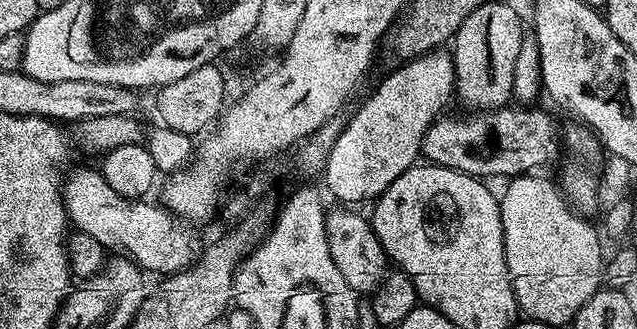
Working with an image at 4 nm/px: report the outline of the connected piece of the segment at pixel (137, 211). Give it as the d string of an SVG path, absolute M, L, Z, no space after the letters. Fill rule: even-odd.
M82 166L71 178L69 175L62 188L62 199L66 202L66 213L75 231L92 236L92 240L99 242L107 251L133 259L135 265L143 271L151 270L152 273L158 274L157 276L178 274L182 270L190 269L204 250L204 242L198 239L198 234L194 231L197 229L191 223L167 210L165 205L157 201L146 202L147 200L120 196L120 192L116 192L116 188L112 188L112 184L104 180L101 169L89 170L88 167Z

